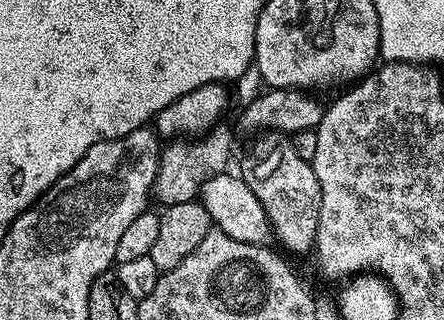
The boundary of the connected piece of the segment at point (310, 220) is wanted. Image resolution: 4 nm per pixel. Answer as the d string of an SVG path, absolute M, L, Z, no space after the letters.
M282 131L256 134L251 152L243 159L241 178L247 182L271 222L274 238L280 248L310 252L315 245L317 221L321 213L321 185L308 160L297 157L290 138Z

